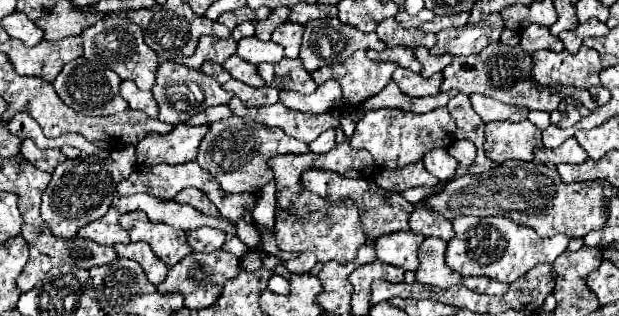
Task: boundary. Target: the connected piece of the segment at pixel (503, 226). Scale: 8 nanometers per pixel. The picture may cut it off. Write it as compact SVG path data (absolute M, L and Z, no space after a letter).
M463 217L453 223L455 237L447 243L445 263L461 277L487 277L495 281L513 283L537 263L553 263L569 245L567 235L541 239L529 227L521 227L507 217Z

